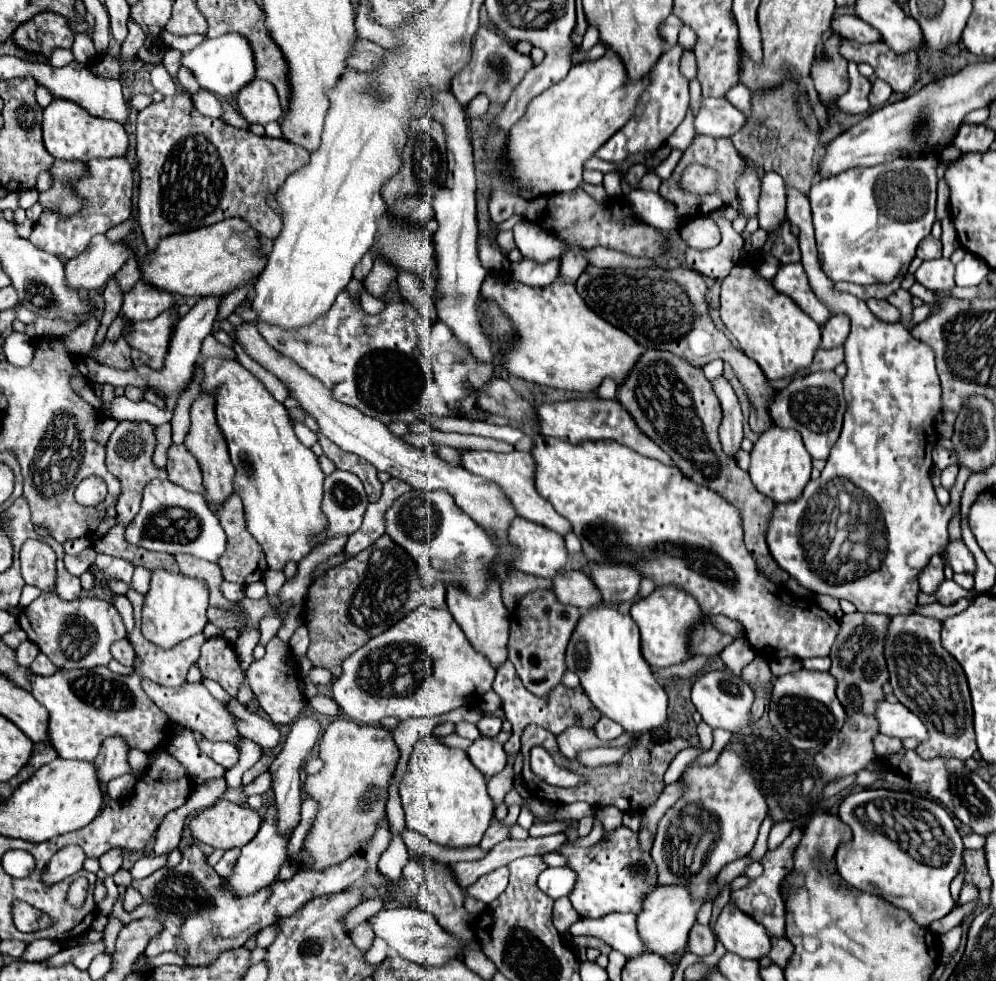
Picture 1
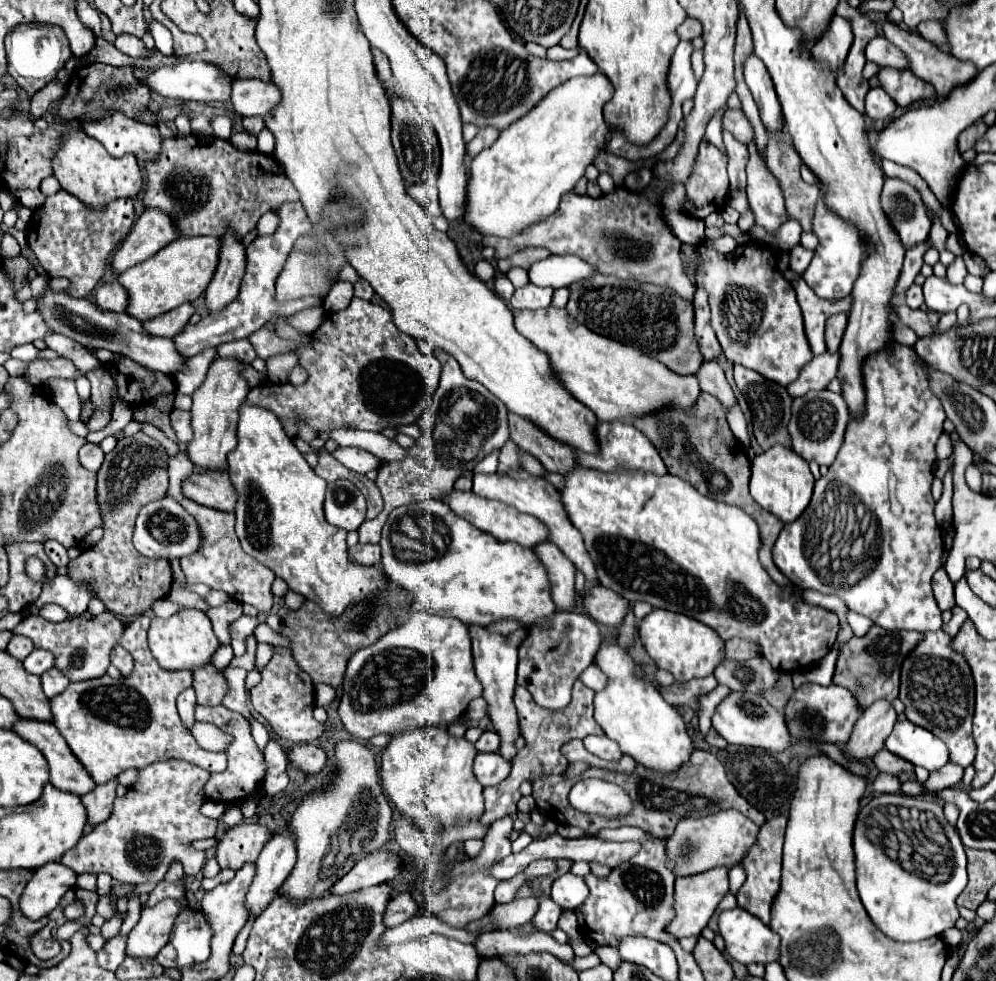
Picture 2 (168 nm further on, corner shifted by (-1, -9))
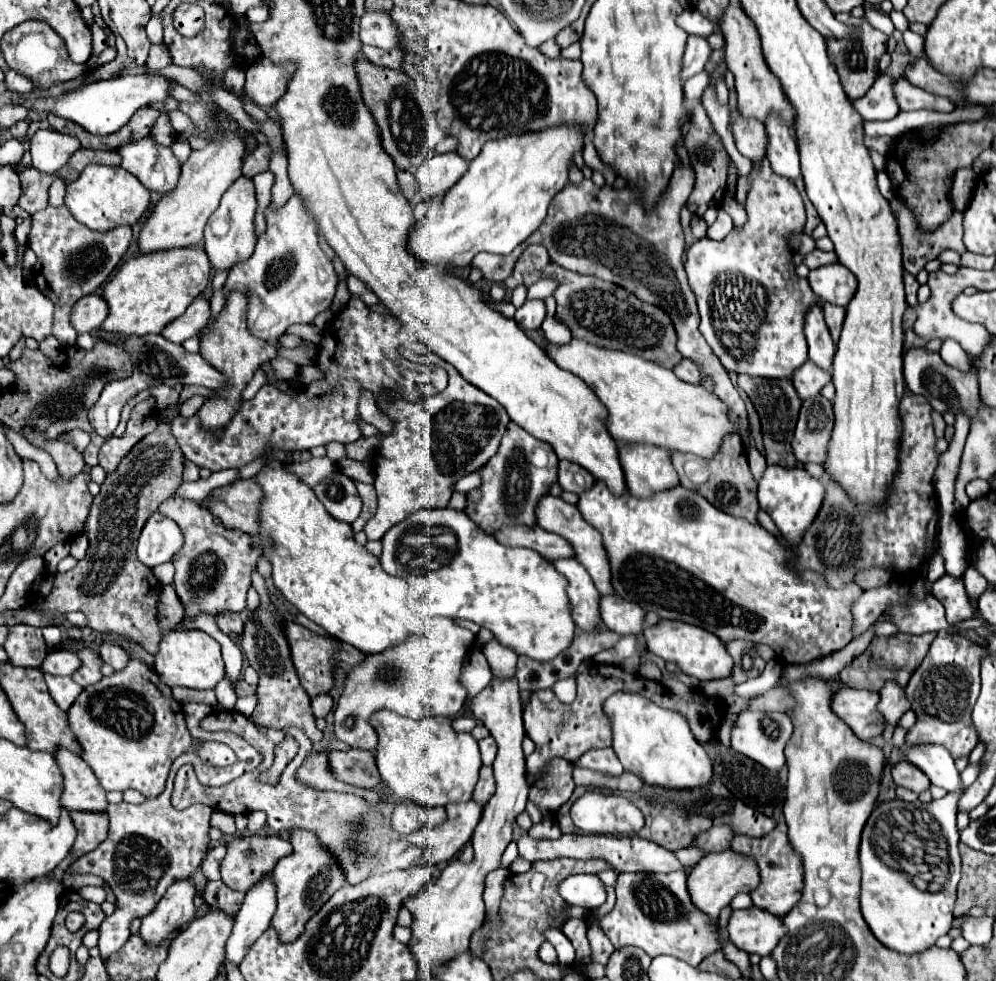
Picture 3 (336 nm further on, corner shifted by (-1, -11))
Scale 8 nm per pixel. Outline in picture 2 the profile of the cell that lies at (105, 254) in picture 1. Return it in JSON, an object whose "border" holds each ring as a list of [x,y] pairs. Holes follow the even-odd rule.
{"border":[[[147,209],[137,219],[123,245],[113,253],[109,265],[115,273],[121,275],[129,267],[155,255],[161,247],[165,247],[177,237],[177,229],[173,229],[173,223],[165,213],[161,213],[159,209]]]}

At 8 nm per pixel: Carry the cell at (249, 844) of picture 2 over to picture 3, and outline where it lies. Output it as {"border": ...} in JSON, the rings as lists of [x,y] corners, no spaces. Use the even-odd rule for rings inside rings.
{"border":[[[251,835],[251,837],[235,837],[231,843],[227,843],[227,855],[221,861],[221,877],[223,883],[229,889],[247,893],[253,885],[257,885],[265,875],[273,871],[277,861],[281,857],[287,857],[293,853],[293,847],[287,839],[281,837],[261,837],[261,835]]]}

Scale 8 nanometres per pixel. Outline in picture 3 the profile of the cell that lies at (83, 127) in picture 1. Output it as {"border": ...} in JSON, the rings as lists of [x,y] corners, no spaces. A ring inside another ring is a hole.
{"border":[[[89,165],[81,171],[79,179],[67,185],[65,205],[73,213],[73,217],[87,225],[93,231],[111,231],[121,225],[133,227],[139,223],[143,213],[151,203],[151,193],[129,175],[123,167],[105,167],[105,165]]]}

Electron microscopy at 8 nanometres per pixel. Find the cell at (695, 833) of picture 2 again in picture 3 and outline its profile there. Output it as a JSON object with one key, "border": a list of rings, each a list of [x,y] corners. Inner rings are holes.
{"border":[[[713,827],[701,833],[693,845],[705,849],[705,853],[719,853],[731,847],[731,839],[733,839],[733,833],[729,831],[729,827]]]}

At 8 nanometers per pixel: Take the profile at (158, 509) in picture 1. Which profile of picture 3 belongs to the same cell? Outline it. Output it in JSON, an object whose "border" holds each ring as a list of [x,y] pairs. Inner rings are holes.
{"border":[[[153,513],[153,517],[149,517],[139,537],[139,545],[137,545],[139,561],[153,569],[159,563],[171,561],[171,557],[175,555],[177,547],[181,547],[181,543],[183,543],[183,535],[177,523],[163,517],[161,513]]]}

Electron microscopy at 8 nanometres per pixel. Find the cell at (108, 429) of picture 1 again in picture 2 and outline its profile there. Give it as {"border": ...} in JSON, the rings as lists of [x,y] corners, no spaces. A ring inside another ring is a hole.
{"border":[[[85,443],[85,445],[81,447],[81,451],[79,451],[79,461],[81,461],[81,465],[87,467],[87,469],[91,469],[91,471],[97,471],[97,469],[101,467],[103,459],[105,459],[105,453],[103,453],[103,449],[101,449],[99,445],[95,445],[95,443]]]}

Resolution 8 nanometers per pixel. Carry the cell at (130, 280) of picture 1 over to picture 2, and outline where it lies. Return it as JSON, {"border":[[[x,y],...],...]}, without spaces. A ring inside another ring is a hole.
{"border":[[[111,281],[111,283],[103,283],[97,293],[97,305],[105,311],[125,311],[129,305],[129,293],[127,289],[119,283],[119,281]]]}

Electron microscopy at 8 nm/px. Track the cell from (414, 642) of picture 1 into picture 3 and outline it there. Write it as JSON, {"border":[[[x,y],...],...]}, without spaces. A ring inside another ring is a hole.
{"border":[[[435,617],[425,635],[411,635],[401,647],[367,655],[367,659],[347,675],[343,695],[335,709],[335,737],[353,749],[375,751],[377,733],[369,725],[369,715],[379,709],[391,709],[409,719],[457,715],[467,699],[459,675],[471,641],[475,641],[475,635],[471,637],[469,629],[455,625],[451,619]]]}

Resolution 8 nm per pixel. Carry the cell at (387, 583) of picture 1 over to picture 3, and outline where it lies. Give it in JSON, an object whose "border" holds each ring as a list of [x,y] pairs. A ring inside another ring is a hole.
{"border":[[[285,623],[285,635],[291,645],[295,669],[301,685],[309,697],[329,693],[333,687],[333,653],[337,643],[333,639],[311,633],[297,623]]]}

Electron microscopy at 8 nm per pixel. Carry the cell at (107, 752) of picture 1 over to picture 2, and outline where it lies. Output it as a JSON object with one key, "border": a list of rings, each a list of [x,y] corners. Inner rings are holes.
{"border":[[[113,777],[103,785],[95,785],[93,791],[83,795],[83,805],[87,805],[89,823],[97,825],[99,821],[105,821],[109,817],[113,801],[115,801],[117,785],[119,785],[119,781],[117,781],[117,777]]]}

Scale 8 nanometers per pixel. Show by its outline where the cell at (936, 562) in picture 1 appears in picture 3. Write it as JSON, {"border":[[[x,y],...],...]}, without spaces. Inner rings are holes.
{"border":[[[951,575],[941,577],[939,581],[935,581],[931,585],[931,593],[937,599],[941,599],[941,603],[945,607],[947,621],[951,625],[957,625],[961,621],[975,617],[975,607],[971,603],[971,597],[965,593],[965,585],[963,585],[961,577],[959,579],[951,577]]]}

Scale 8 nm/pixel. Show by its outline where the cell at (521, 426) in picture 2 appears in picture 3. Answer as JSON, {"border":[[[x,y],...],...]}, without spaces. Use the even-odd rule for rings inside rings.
{"border":[[[563,461],[559,463],[559,485],[563,491],[571,491],[581,495],[585,491],[585,479],[583,479],[583,469],[575,463]]]}

